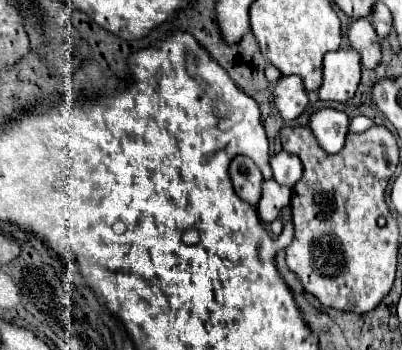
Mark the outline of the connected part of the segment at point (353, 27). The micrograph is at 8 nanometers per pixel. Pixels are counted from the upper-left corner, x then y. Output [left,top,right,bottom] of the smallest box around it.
[348,18,380,68]

